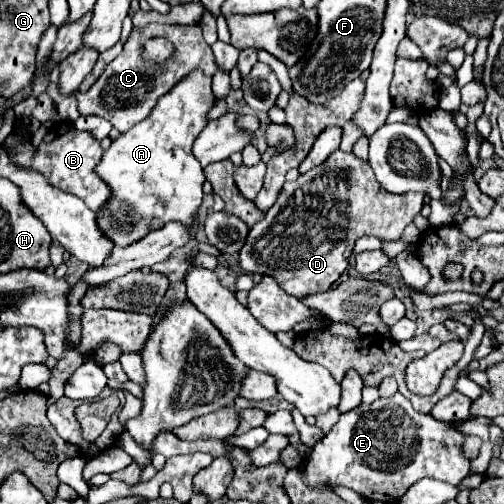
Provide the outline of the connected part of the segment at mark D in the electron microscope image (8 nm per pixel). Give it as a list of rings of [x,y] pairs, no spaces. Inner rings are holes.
[[[336,150],[320,166],[316,166],[314,170],[308,170],[296,182],[286,182],[282,186],[278,200],[266,212],[264,220],[250,230],[246,244],[242,246],[238,254],[240,268],[254,274],[274,276],[288,294],[298,298],[326,292],[346,270],[346,260],[350,258],[354,242],[360,236],[372,234],[380,238],[382,242],[398,242],[404,228],[422,210],[424,198],[426,196],[418,192],[390,194],[388,190],[382,190],[366,160],[360,160],[354,152]]]

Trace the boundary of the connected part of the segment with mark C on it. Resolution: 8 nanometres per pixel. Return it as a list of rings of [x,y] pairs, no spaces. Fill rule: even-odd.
[[[150,24],[142,30],[132,30],[124,50],[106,66],[102,76],[88,92],[78,92],[78,110],[80,114],[98,114],[112,122],[118,132],[128,132],[136,122],[144,120],[150,110],[156,106],[158,98],[170,92],[184,76],[188,76],[194,68],[204,70],[204,74],[212,76],[216,72],[216,62],[212,48],[202,38],[202,28],[198,24],[192,26],[164,26]],[[146,38],[166,38],[174,44],[174,58],[166,62],[166,66],[150,66],[150,62],[142,62],[142,46]]]

